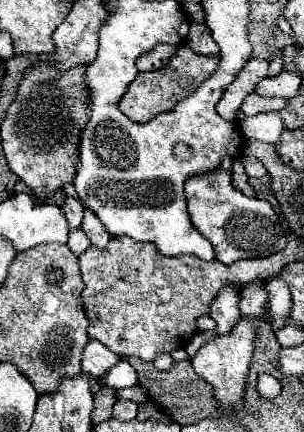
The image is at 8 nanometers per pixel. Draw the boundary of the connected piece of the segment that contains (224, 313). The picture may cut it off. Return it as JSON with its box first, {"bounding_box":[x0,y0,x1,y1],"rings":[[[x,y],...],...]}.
{"bounding_box":[209,286,239,335],"rings":[[[231,286],[219,289],[209,307],[209,317],[217,323],[215,333],[227,335],[239,319],[239,293]]]}

